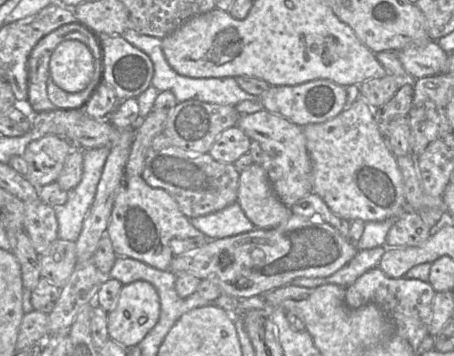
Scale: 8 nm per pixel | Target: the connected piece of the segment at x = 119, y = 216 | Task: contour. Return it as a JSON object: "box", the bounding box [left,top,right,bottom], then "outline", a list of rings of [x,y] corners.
{"box":[106,173,205,271],"outline":[[[125,173],[106,234],[111,239],[117,256],[134,258],[163,271],[170,270],[174,257],[170,248],[172,239],[205,237],[190,223],[167,191],[149,186],[142,176],[126,176]]]}

